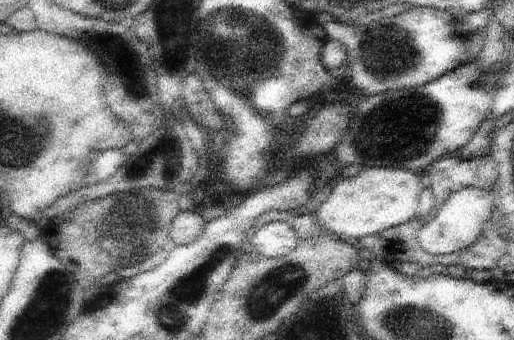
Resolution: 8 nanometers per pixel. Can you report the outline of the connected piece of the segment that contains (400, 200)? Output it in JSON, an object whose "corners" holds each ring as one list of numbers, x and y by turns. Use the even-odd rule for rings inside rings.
{"corners":[[366,167,356,176,335,181,329,196,321,203,314,215,326,233,351,242,358,241,364,236,381,233,386,228,400,226,416,217,420,213,418,200,426,184,424,174,410,169]]}

